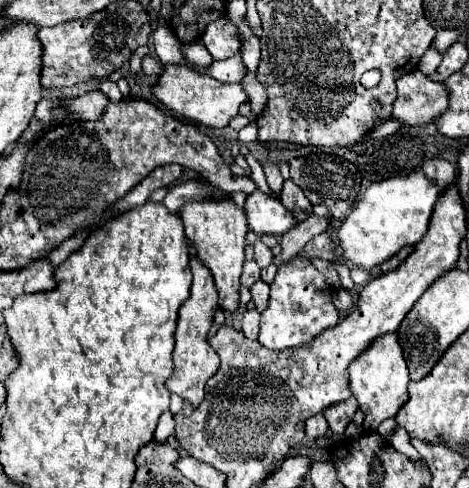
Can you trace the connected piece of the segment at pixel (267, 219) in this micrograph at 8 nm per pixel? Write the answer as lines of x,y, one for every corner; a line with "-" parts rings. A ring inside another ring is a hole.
262,191
250,193
246,199
246,217
248,225
256,233
268,233
280,237
294,229
300,221
290,213
278,199
268,197

